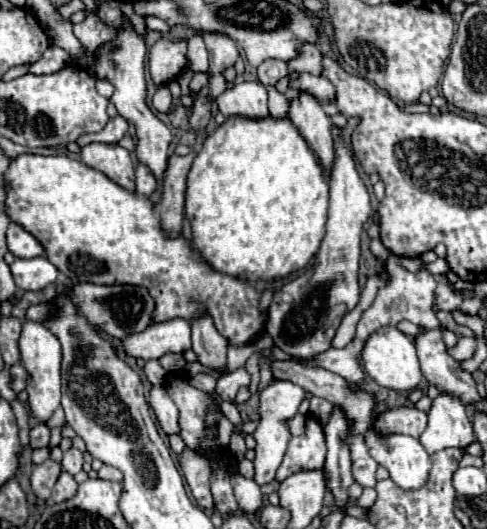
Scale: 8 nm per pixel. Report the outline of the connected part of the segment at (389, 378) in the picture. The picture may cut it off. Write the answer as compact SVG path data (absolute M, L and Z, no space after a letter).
M382 327L378 329L364 345L362 351L362 365L366 373L382 387L394 389L394 391L412 391L422 381L422 371L418 363L418 353L414 347L414 341L400 333L396 327Z

